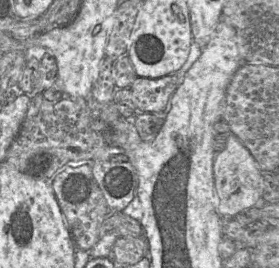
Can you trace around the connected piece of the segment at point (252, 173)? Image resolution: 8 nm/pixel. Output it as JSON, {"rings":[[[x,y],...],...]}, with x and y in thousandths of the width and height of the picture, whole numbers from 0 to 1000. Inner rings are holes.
{"rings":[[[828,500],[803,552],[778,567],[763,601],[763,653],[785,795],[796,810],[842,810],[867,787],[939,757],[943,646],[842,504]]]}

